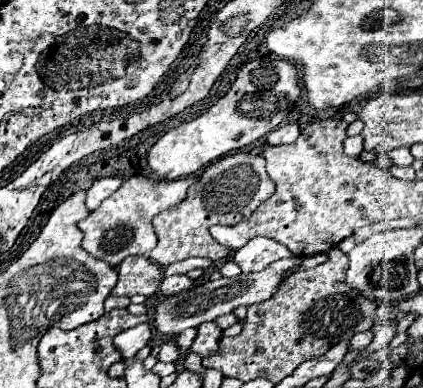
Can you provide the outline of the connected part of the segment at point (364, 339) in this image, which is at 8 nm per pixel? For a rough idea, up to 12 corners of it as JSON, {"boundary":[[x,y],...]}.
{"boundary":[[372,331],[356,333],[348,349],[364,349],[372,341]]}

